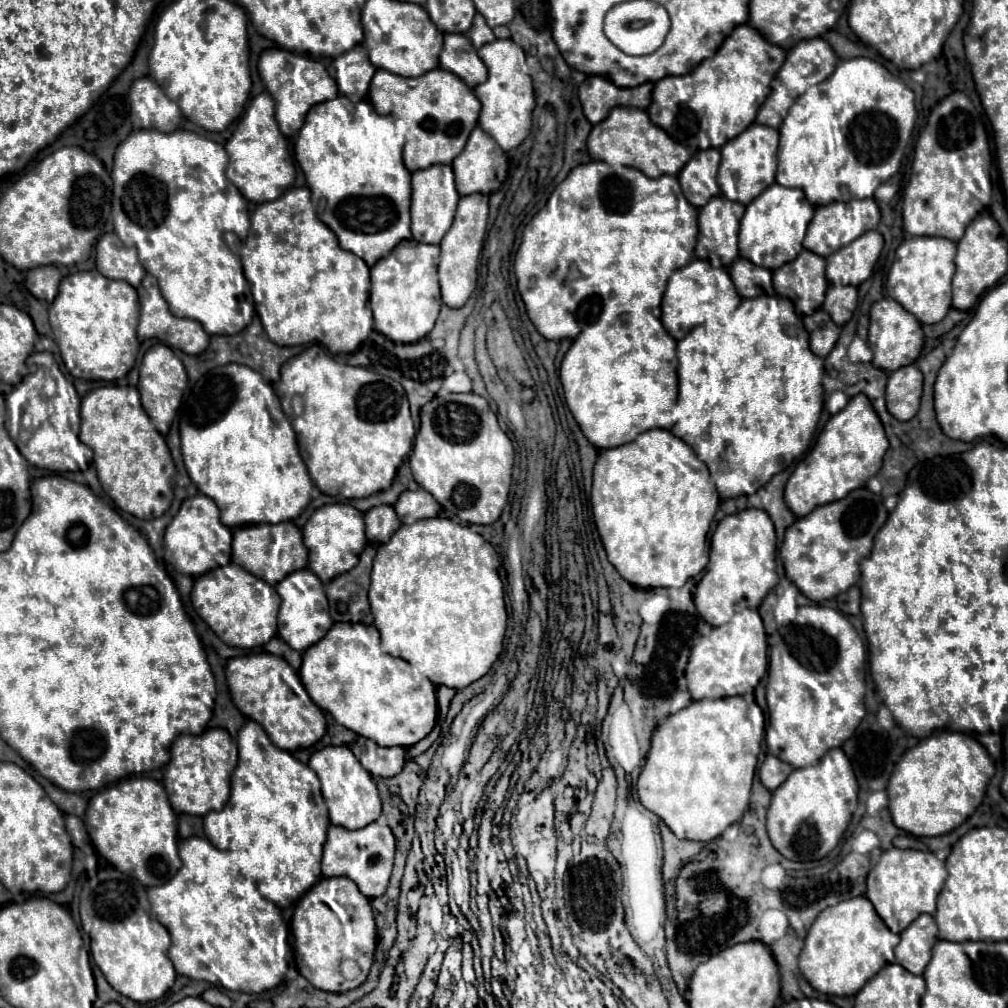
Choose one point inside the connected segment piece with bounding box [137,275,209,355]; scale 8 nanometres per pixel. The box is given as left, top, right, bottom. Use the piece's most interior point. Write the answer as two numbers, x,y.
156,322

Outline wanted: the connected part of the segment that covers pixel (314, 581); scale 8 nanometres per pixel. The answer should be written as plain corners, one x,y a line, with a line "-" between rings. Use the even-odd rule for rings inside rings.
309,569
295,571
287,575
283,581
277,583
275,591
281,597
281,607
279,607
279,637
295,651
305,651
307,647
315,645
319,639
325,637
325,633
331,629
333,620
329,615
329,603
325,597
323,583
315,573

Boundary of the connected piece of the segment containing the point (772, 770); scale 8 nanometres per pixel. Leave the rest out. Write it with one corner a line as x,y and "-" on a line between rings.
767,755
761,769
759,769
759,779
769,791
775,791
787,779
787,775
791,771
793,771
791,765
779,761
775,755

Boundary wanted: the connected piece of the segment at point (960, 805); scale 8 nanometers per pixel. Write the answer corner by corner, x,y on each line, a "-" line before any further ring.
935,731
895,765
887,785
893,823
915,837
945,835
975,813
993,775
993,761
977,739
955,731

